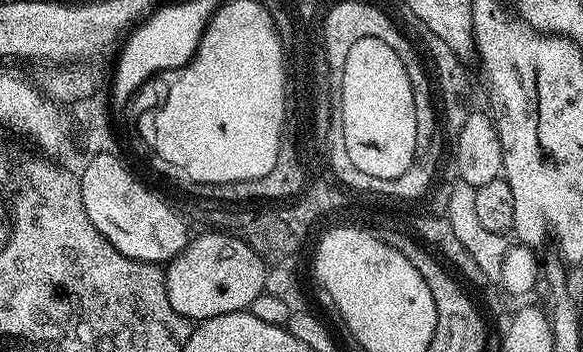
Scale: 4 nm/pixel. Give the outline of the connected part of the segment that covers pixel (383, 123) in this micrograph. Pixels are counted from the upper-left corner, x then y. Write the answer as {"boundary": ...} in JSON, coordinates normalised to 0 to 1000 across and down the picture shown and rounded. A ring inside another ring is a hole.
{"boundary":[[[616,111],[593,156],[583,259],[600,463],[648,509],[681,511],[717,446],[708,261],[688,170],[654,111]]]}

